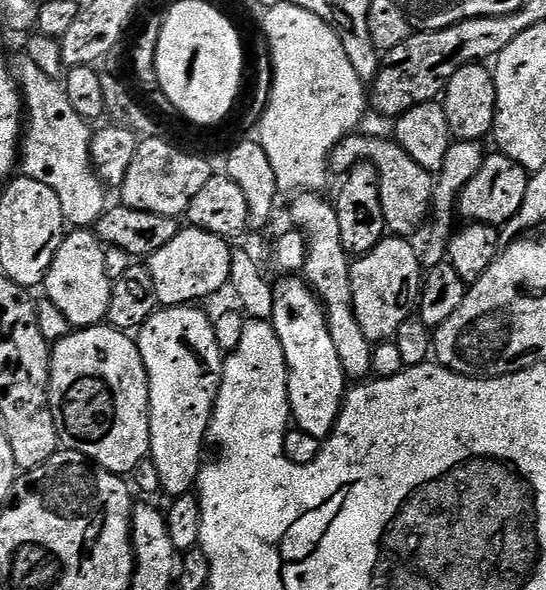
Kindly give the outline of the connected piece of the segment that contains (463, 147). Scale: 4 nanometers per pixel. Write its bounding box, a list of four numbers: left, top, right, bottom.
[409,140,487,270]

